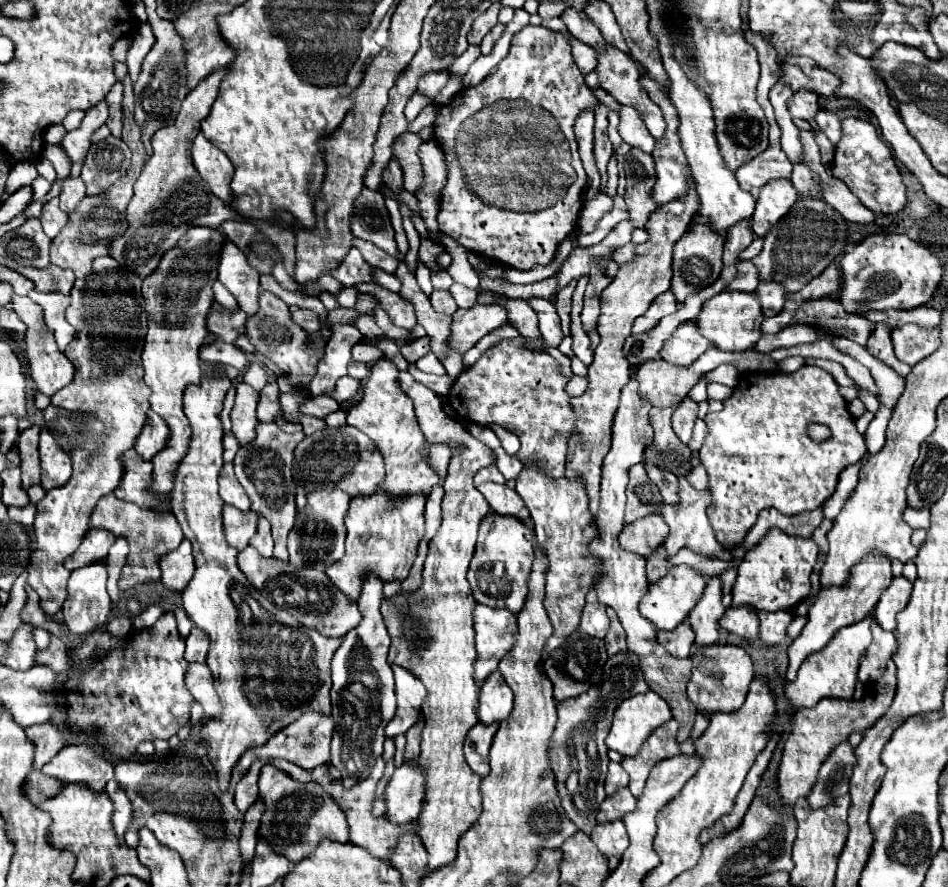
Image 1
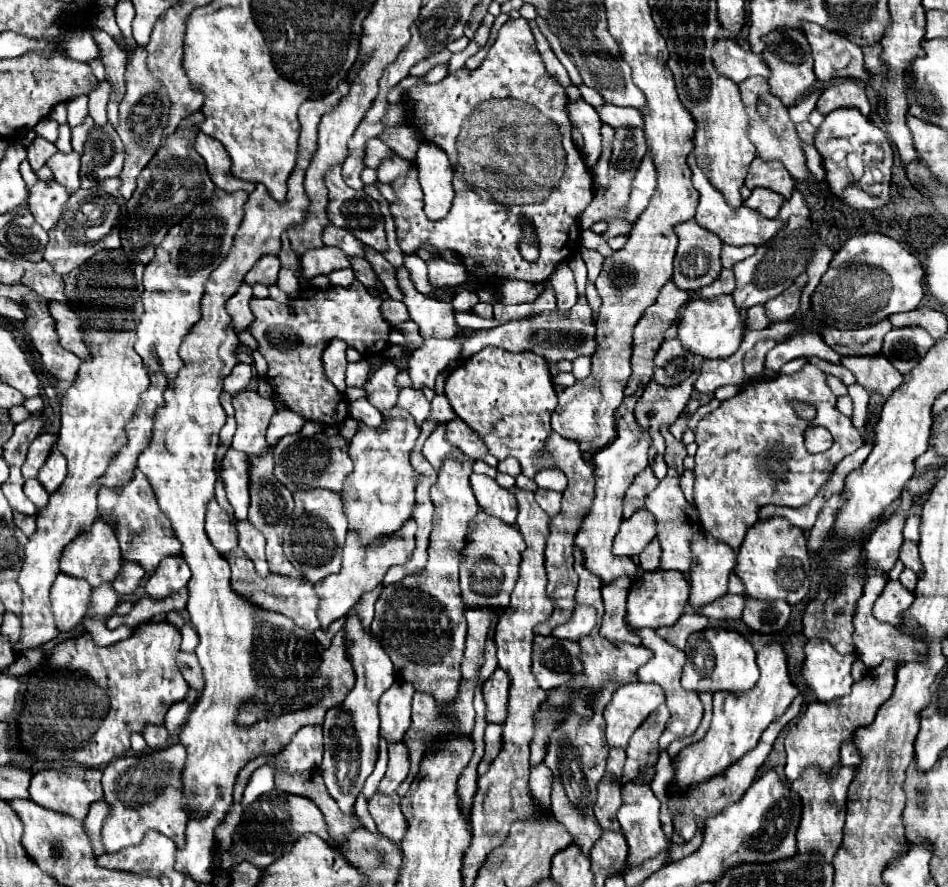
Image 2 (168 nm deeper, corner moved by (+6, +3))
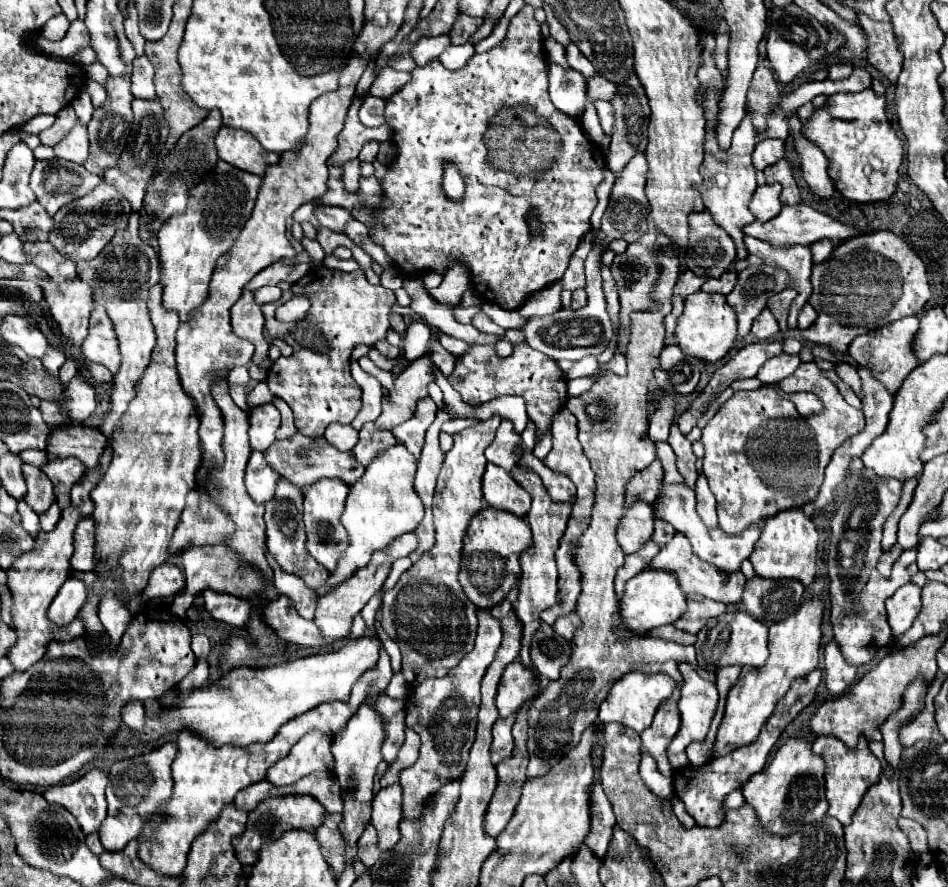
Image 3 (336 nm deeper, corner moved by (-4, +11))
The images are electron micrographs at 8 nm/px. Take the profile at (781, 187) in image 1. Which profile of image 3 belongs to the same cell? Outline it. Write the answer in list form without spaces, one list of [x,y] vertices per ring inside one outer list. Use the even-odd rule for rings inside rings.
[[[765,184],[765,186],[757,186],[753,200],[749,204],[749,210],[753,212],[753,216],[761,222],[767,222],[771,218],[775,218],[783,208],[781,202],[781,186],[779,184]]]

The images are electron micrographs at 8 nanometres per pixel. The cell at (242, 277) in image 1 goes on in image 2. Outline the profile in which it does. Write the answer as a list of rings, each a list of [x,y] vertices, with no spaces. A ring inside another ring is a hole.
[[[243,282],[243,286],[237,290],[237,294],[233,298],[229,298],[227,302],[227,312],[233,320],[233,330],[235,332],[243,332],[249,328],[249,324],[253,322],[253,314],[249,310],[249,300],[251,300],[251,288]]]

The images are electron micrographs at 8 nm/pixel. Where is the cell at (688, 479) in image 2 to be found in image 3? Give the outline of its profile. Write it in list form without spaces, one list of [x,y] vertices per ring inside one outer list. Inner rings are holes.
[[[701,474],[695,482],[695,496],[697,496],[697,514],[705,522],[707,528],[717,528],[717,512],[715,512],[715,498],[707,486],[707,478]]]

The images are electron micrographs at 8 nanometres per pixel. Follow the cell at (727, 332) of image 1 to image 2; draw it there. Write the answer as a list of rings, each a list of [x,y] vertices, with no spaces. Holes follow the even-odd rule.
[[[729,294],[715,300],[693,298],[685,306],[681,320],[677,324],[677,338],[681,340],[683,348],[701,358],[729,358],[739,348],[743,334],[745,334],[743,316],[735,308],[733,298]]]

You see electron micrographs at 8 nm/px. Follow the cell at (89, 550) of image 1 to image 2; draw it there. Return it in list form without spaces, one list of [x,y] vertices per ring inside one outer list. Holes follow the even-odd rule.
[[[95,520],[93,526],[85,532],[81,532],[69,546],[65,546],[61,556],[61,572],[87,580],[93,588],[101,584],[111,584],[121,570],[121,550],[117,546],[117,538],[109,524],[103,520]]]

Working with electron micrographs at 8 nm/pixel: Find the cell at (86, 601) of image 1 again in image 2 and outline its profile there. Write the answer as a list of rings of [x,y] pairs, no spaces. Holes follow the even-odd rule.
[[[59,574],[51,588],[51,610],[59,632],[73,632],[85,618],[93,588],[81,578]]]

